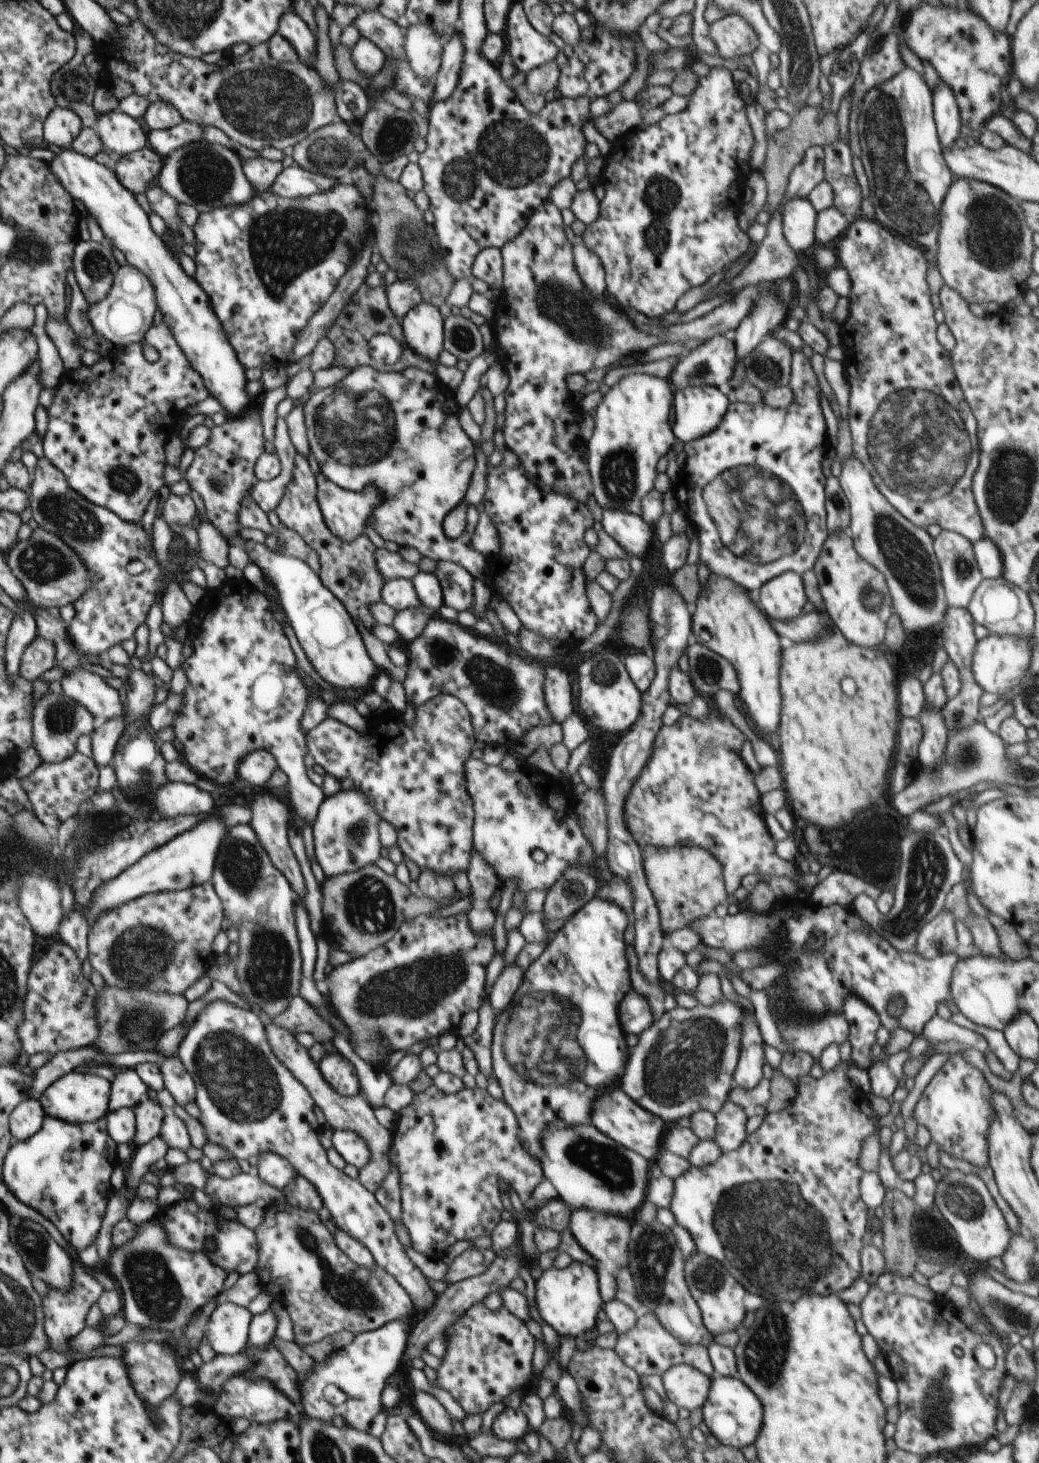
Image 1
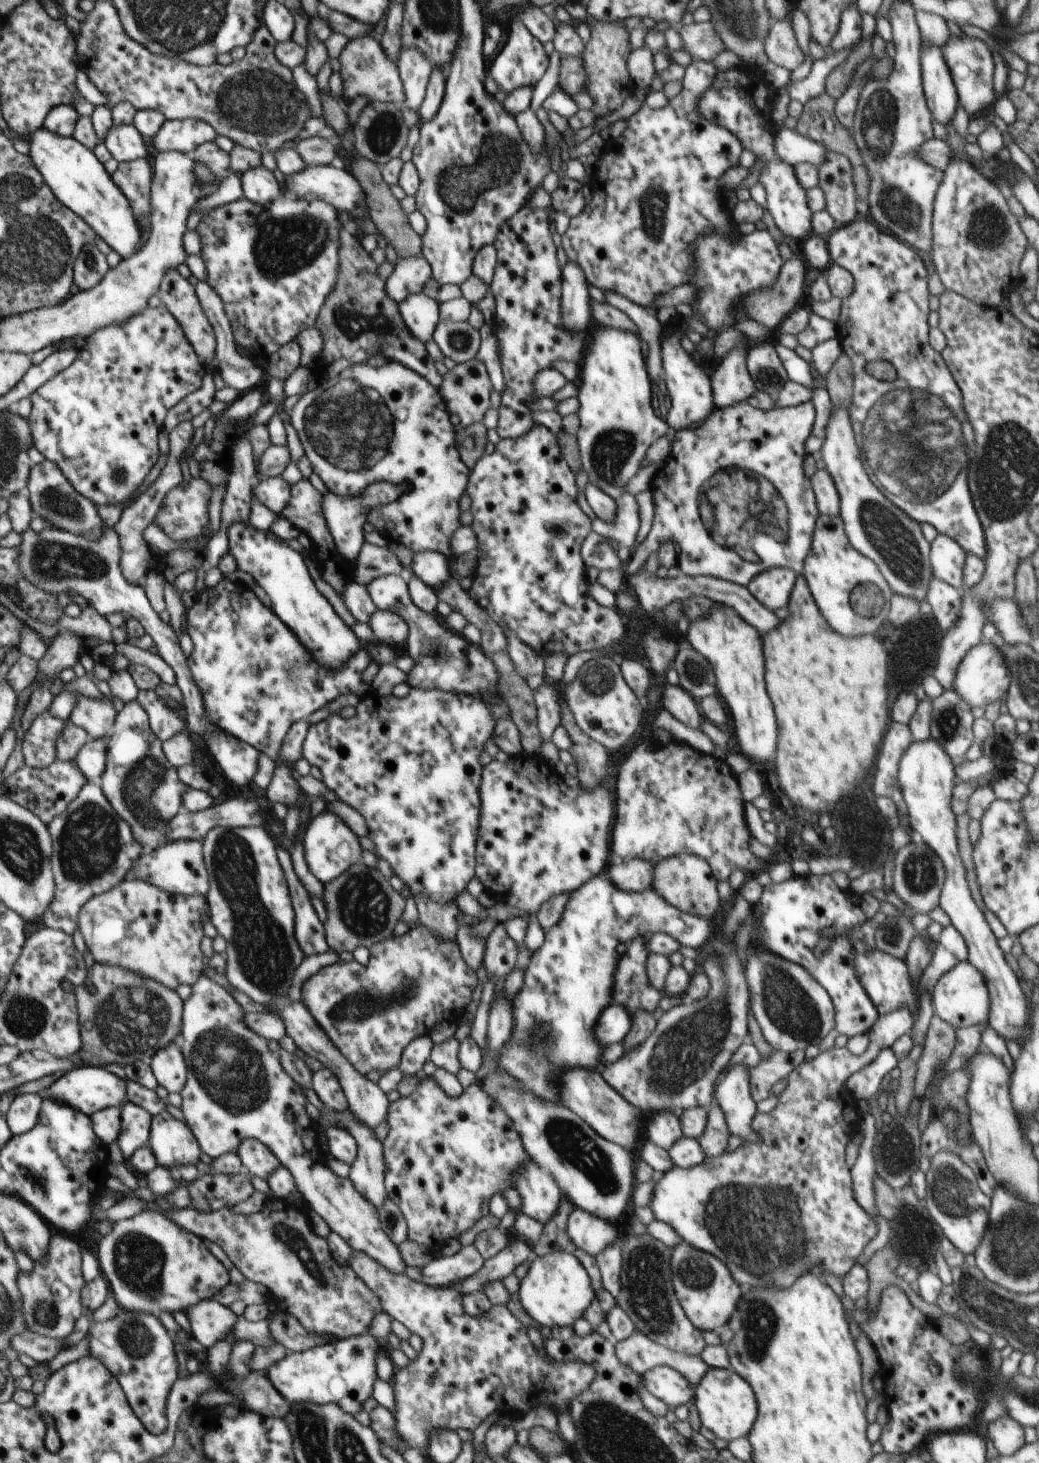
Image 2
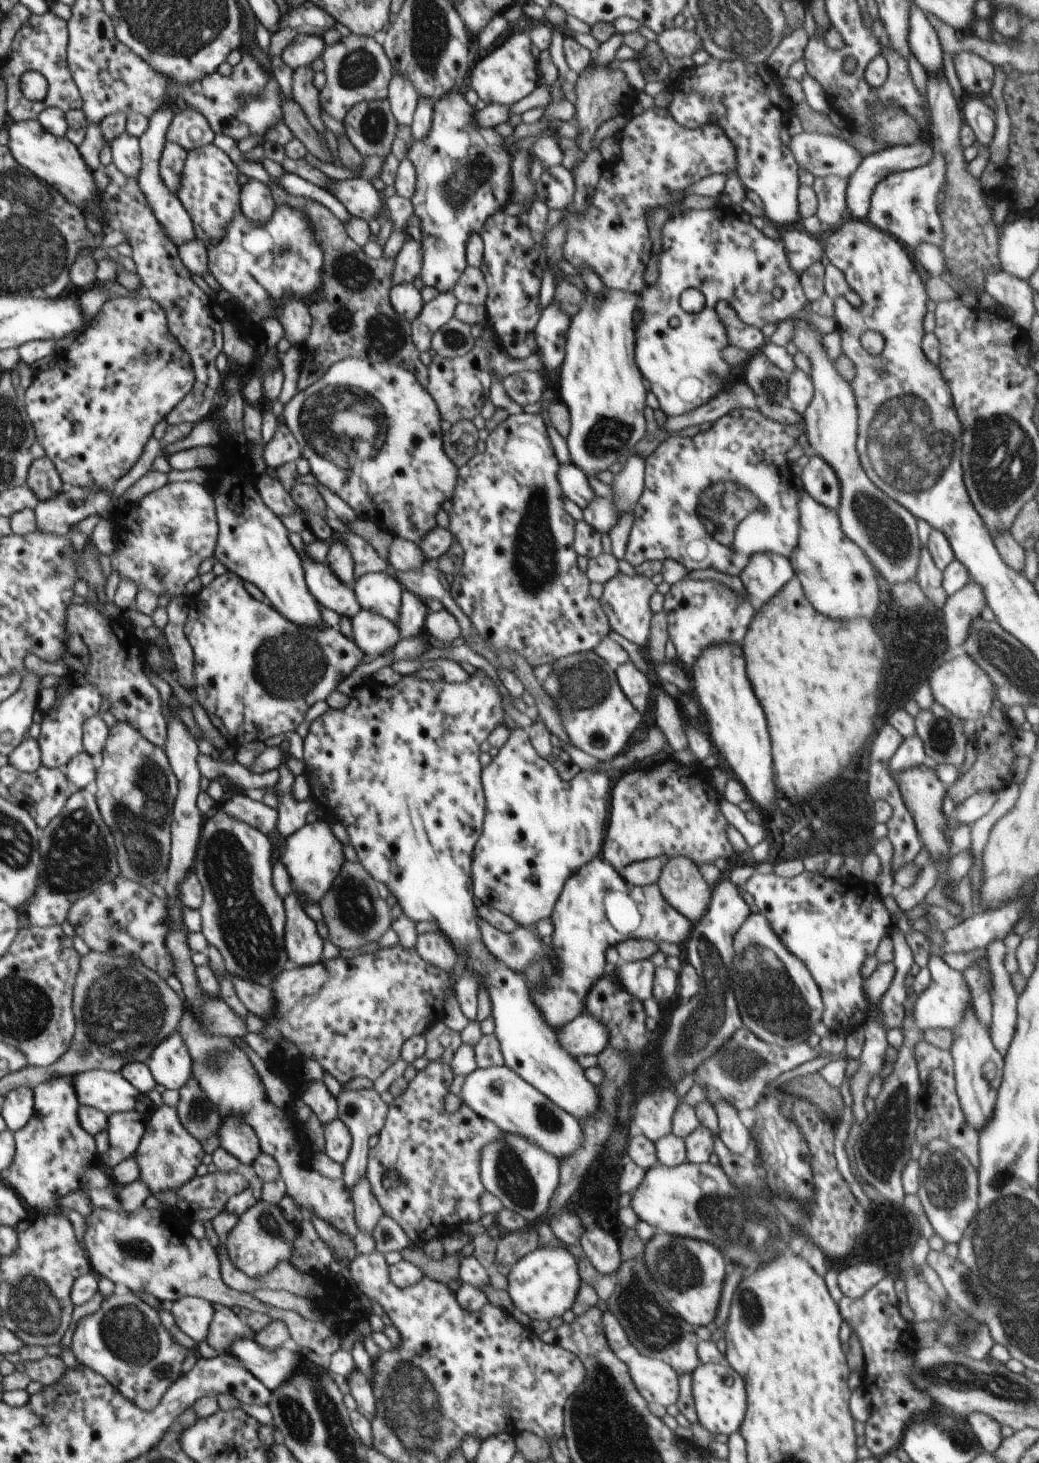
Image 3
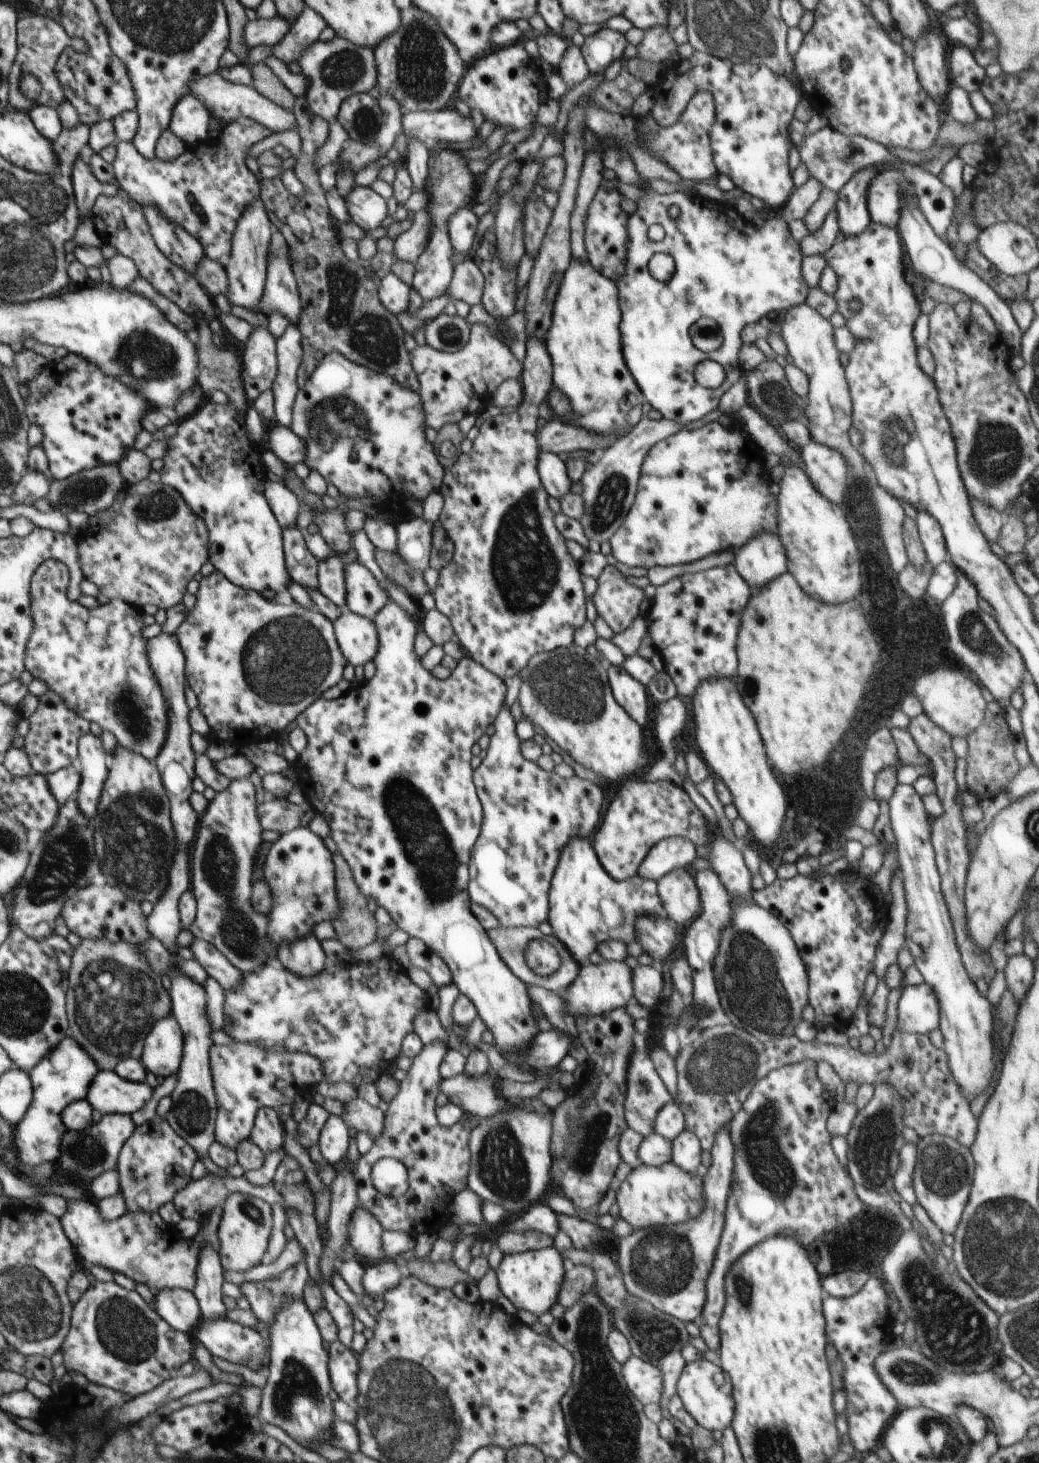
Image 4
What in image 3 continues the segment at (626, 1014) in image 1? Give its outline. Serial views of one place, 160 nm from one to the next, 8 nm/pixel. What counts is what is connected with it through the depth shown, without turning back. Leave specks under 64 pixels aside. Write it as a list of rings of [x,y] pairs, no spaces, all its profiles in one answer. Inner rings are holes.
[[[580,1014],[558,1032],[560,1044],[574,1056],[600,1054],[608,1046],[608,1030],[590,1014]]]

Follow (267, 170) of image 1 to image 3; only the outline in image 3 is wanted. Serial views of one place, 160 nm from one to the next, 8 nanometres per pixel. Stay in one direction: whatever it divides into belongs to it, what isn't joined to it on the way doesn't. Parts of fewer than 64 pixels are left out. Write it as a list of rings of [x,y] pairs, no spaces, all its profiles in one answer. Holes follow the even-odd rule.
[[[250,178],[241,186],[239,201],[241,211],[254,223],[267,223],[276,207],[271,188],[258,179]]]

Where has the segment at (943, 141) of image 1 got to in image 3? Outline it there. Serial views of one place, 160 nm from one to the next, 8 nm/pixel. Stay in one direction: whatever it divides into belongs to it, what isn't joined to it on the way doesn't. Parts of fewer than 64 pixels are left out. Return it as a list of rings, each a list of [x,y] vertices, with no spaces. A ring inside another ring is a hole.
[[[913,2],[909,16],[909,47],[927,75],[943,72],[944,55],[939,36],[926,14]]]

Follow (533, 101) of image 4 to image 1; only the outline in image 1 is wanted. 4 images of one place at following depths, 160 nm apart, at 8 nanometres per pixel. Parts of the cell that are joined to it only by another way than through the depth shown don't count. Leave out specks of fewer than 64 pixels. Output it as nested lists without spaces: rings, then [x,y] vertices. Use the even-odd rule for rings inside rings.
[[[522,2],[512,4],[512,8],[510,8],[506,18],[505,30],[509,37],[509,48],[504,54],[511,56],[512,66],[514,66],[514,69],[516,68],[516,72],[528,74],[531,70],[534,70],[534,68],[552,62],[560,51],[549,38],[542,36],[540,32],[536,32],[536,30],[532,28],[532,24],[528,22],[528,18],[526,18],[526,14],[524,14]]]

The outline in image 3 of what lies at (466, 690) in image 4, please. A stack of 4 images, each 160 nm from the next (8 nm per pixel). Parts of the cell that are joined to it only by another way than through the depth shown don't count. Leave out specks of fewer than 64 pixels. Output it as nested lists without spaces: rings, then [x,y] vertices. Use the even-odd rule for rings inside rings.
[[[403,589],[401,595],[401,614],[396,622],[400,629],[401,639],[424,636],[425,620],[430,611],[425,601],[408,589]],[[477,669],[477,673],[471,675],[471,679],[465,683],[448,683],[444,681],[444,678],[438,679],[436,682],[418,681],[418,679],[413,677],[413,674],[403,676],[398,684],[391,687],[378,682],[369,684],[362,682],[353,691],[346,708],[342,710],[329,708],[311,723],[308,734],[303,738],[305,770],[302,774],[309,780],[312,800],[316,802],[318,807],[336,816],[338,822],[343,824],[362,866],[372,875],[372,878],[377,883],[384,882],[386,884],[389,892],[392,892],[398,899],[397,903],[400,904],[403,912],[417,923],[423,920],[437,922],[439,924],[438,931],[442,931],[449,938],[449,941],[452,942],[453,947],[456,949],[457,955],[464,951],[468,953],[466,969],[470,969],[477,976],[480,984],[484,983],[489,988],[492,1001],[491,1014],[494,1017],[495,1033],[501,1046],[505,1065],[516,1072],[518,1076],[521,1076],[528,1084],[536,1088],[536,1090],[544,1092],[544,1096],[548,1096],[554,1104],[558,1104],[560,1108],[569,1112],[574,1118],[578,1120],[590,1119],[599,1112],[598,1102],[600,1102],[600,1094],[598,1094],[596,1086],[592,1082],[588,1082],[588,1078],[584,1074],[584,1068],[578,1064],[578,1060],[574,1056],[570,1056],[560,1046],[554,1030],[548,1028],[548,1024],[544,1024],[541,1012],[533,1003],[531,990],[525,977],[510,970],[504,963],[498,962],[488,952],[481,940],[480,929],[477,925],[478,916],[476,912],[479,903],[473,893],[471,862],[473,861],[473,850],[475,849],[477,840],[480,838],[483,829],[483,818],[485,817],[485,794],[481,783],[482,766],[478,757],[481,753],[480,744],[490,736],[490,732],[504,718],[505,711],[502,709],[501,701],[501,694],[498,692],[495,683],[481,669]]]

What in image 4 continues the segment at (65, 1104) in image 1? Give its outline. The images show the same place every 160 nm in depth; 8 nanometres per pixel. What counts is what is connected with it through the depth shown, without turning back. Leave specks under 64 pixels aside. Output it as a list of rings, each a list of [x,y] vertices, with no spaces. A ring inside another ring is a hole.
[[[100,1071],[92,1079],[86,1100],[102,1115],[131,1115],[150,1100],[153,1091],[146,1082],[125,1079],[116,1071]]]

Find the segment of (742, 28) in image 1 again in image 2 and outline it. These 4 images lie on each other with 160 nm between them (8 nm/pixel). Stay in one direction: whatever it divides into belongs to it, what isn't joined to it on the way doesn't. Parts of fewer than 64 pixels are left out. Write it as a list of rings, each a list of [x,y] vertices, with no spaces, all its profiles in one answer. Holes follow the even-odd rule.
[[[694,21],[689,25],[680,24],[677,27],[678,33],[685,44],[685,51],[692,58],[712,61],[720,52],[726,50],[724,41],[716,32],[715,24],[712,21],[698,23]]]

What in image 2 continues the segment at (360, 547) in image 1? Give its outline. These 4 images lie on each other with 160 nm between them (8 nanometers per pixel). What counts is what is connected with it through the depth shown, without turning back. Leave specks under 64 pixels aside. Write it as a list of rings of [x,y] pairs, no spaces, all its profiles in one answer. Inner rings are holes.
[[[308,477],[302,479],[296,484],[291,485],[291,499],[288,500],[284,510],[278,516],[289,520],[300,532],[306,534],[311,540],[312,550],[316,562],[320,568],[320,579],[326,581],[340,595],[345,586],[354,582],[354,574],[358,573],[357,562],[346,561],[342,558],[337,546],[335,545],[333,536],[330,534],[323,517],[321,502],[323,494],[320,493],[310,481]]]

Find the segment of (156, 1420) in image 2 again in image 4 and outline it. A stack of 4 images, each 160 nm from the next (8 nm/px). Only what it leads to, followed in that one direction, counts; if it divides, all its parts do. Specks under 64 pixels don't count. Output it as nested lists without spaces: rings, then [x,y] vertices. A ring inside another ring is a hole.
[[[98,1281],[76,1303],[71,1331],[61,1348],[69,1371],[84,1374],[88,1381],[128,1394],[131,1398],[154,1391],[168,1379],[178,1377],[178,1370],[192,1358],[190,1334],[172,1328],[136,1291],[127,1290],[114,1281]]]

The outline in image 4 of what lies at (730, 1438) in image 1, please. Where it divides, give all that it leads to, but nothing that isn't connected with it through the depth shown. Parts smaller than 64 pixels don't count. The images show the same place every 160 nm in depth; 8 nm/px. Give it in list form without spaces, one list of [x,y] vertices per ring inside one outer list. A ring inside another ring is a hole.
[[[706,1359],[686,1363],[679,1381],[677,1394],[682,1399],[685,1409],[698,1425],[710,1432],[722,1432],[731,1426],[735,1413],[735,1400],[732,1394],[732,1381],[725,1370],[718,1364]]]

